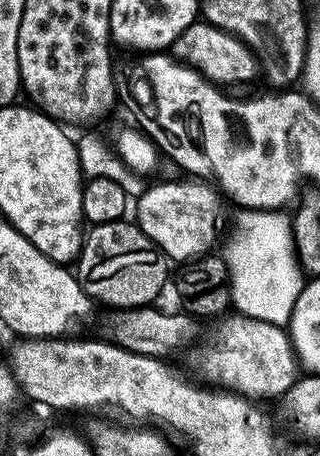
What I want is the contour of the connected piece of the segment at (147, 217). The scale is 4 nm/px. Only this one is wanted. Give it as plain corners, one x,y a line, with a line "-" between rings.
208,181
157,182
137,198
135,225
164,252
170,263
188,264
208,255
221,230
220,193

